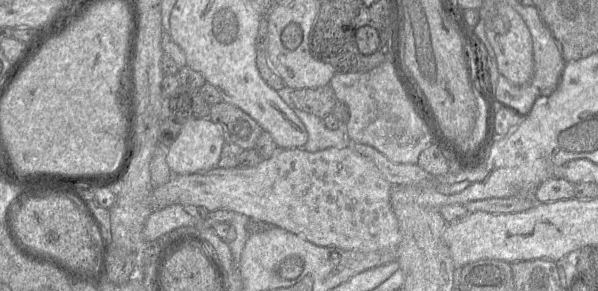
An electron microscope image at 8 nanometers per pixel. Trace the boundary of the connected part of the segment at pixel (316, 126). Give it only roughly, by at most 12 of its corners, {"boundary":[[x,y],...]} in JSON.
{"boundary":[[295,89],[277,93],[307,130],[303,149],[314,153],[349,147],[346,125],[330,130],[323,119],[299,110],[291,99]]}

